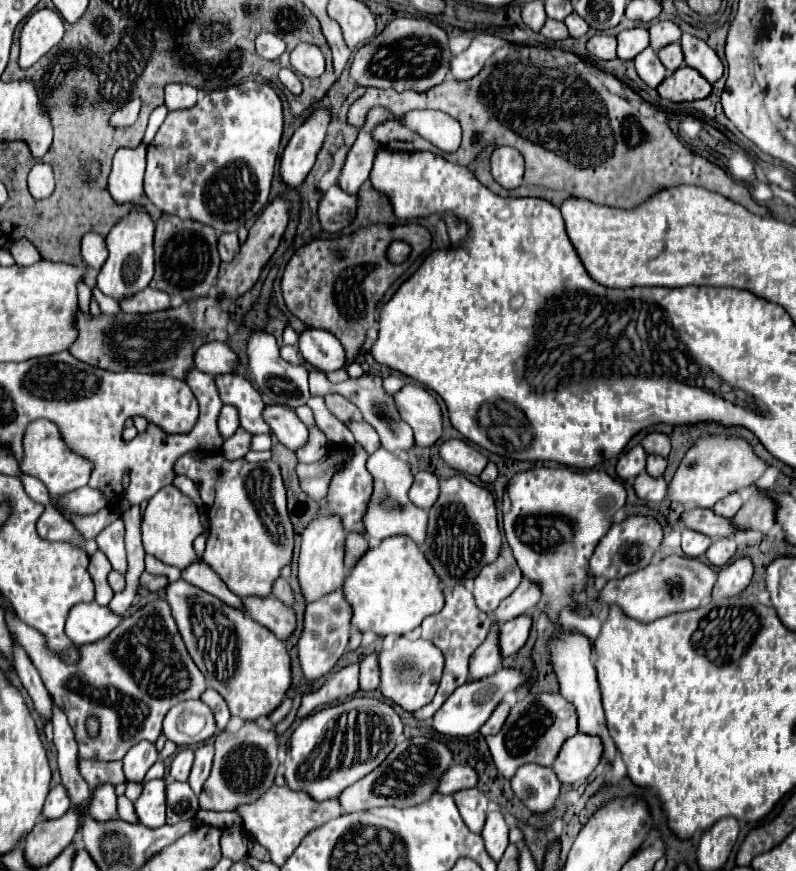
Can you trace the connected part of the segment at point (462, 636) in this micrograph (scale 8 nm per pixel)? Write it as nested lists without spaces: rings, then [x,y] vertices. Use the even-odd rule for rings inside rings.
[[[458,585],[450,593],[446,593],[446,605],[440,613],[422,621],[422,637],[430,639],[442,651],[442,655],[446,659],[446,665],[444,665],[444,675],[442,675],[442,683],[438,687],[436,699],[428,707],[416,711],[416,715],[414,715],[416,719],[430,719],[432,711],[436,711],[436,707],[440,707],[440,703],[444,703],[444,699],[448,699],[448,695],[456,687],[466,683],[466,679],[468,679],[468,659],[476,651],[476,647],[482,645],[482,641],[486,639],[490,625],[492,625],[490,617],[484,615],[484,611],[480,611],[476,607],[474,595],[462,585]]]

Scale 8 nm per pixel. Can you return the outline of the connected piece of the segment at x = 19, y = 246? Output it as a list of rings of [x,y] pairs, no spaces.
[[[22,239],[14,241],[10,253],[14,255],[14,259],[16,259],[18,265],[32,265],[32,263],[36,263],[36,261],[42,259],[40,253],[38,253],[38,249],[32,243],[28,243],[28,239],[26,241],[22,241]]]

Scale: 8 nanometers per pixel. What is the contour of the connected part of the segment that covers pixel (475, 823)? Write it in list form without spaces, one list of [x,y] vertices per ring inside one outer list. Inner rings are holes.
[[[464,789],[454,793],[454,801],[458,811],[472,833],[482,833],[486,815],[488,815],[488,799],[480,789]]]

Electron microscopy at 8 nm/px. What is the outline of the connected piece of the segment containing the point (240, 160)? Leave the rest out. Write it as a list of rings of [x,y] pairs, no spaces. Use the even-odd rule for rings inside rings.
[[[246,81],[224,91],[210,91],[190,109],[168,111],[166,121],[148,145],[144,193],[164,213],[202,221],[216,231],[238,231],[268,203],[282,131],[282,101],[272,85]]]

